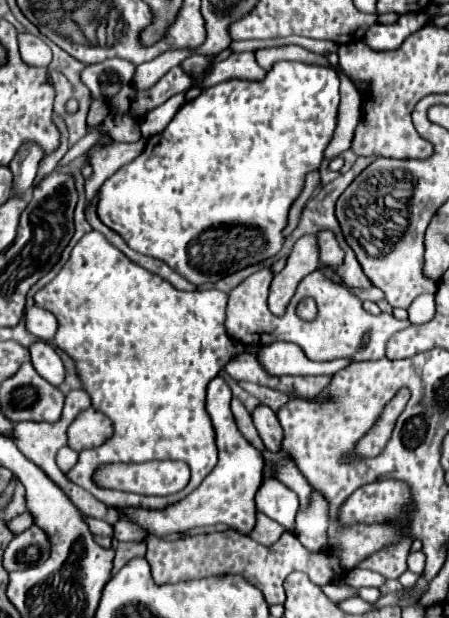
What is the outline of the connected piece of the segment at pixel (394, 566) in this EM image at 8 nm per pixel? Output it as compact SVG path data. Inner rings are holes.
M403 540L401 544L393 548L385 548L381 552L375 552L371 558L361 564L361 568L369 568L373 572L379 572L385 578L399 578L407 572L407 556L409 556L411 542Z

